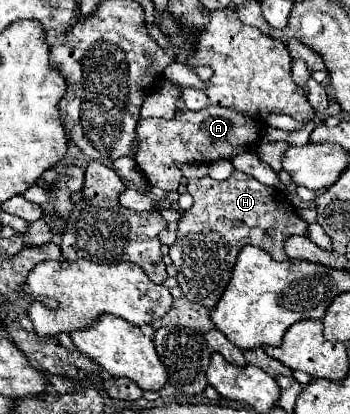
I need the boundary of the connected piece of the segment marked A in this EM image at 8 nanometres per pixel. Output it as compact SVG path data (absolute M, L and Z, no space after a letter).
M179 106L175 118L171 120L165 120L165 118L139 120L137 124L139 150L135 154L135 162L151 186L171 192L171 190L177 190L181 182L181 164L187 164L187 162L211 164L219 158L233 160L237 154L245 152L249 146L259 142L263 126L265 124L261 120L231 108L209 106L203 110L191 112Z

